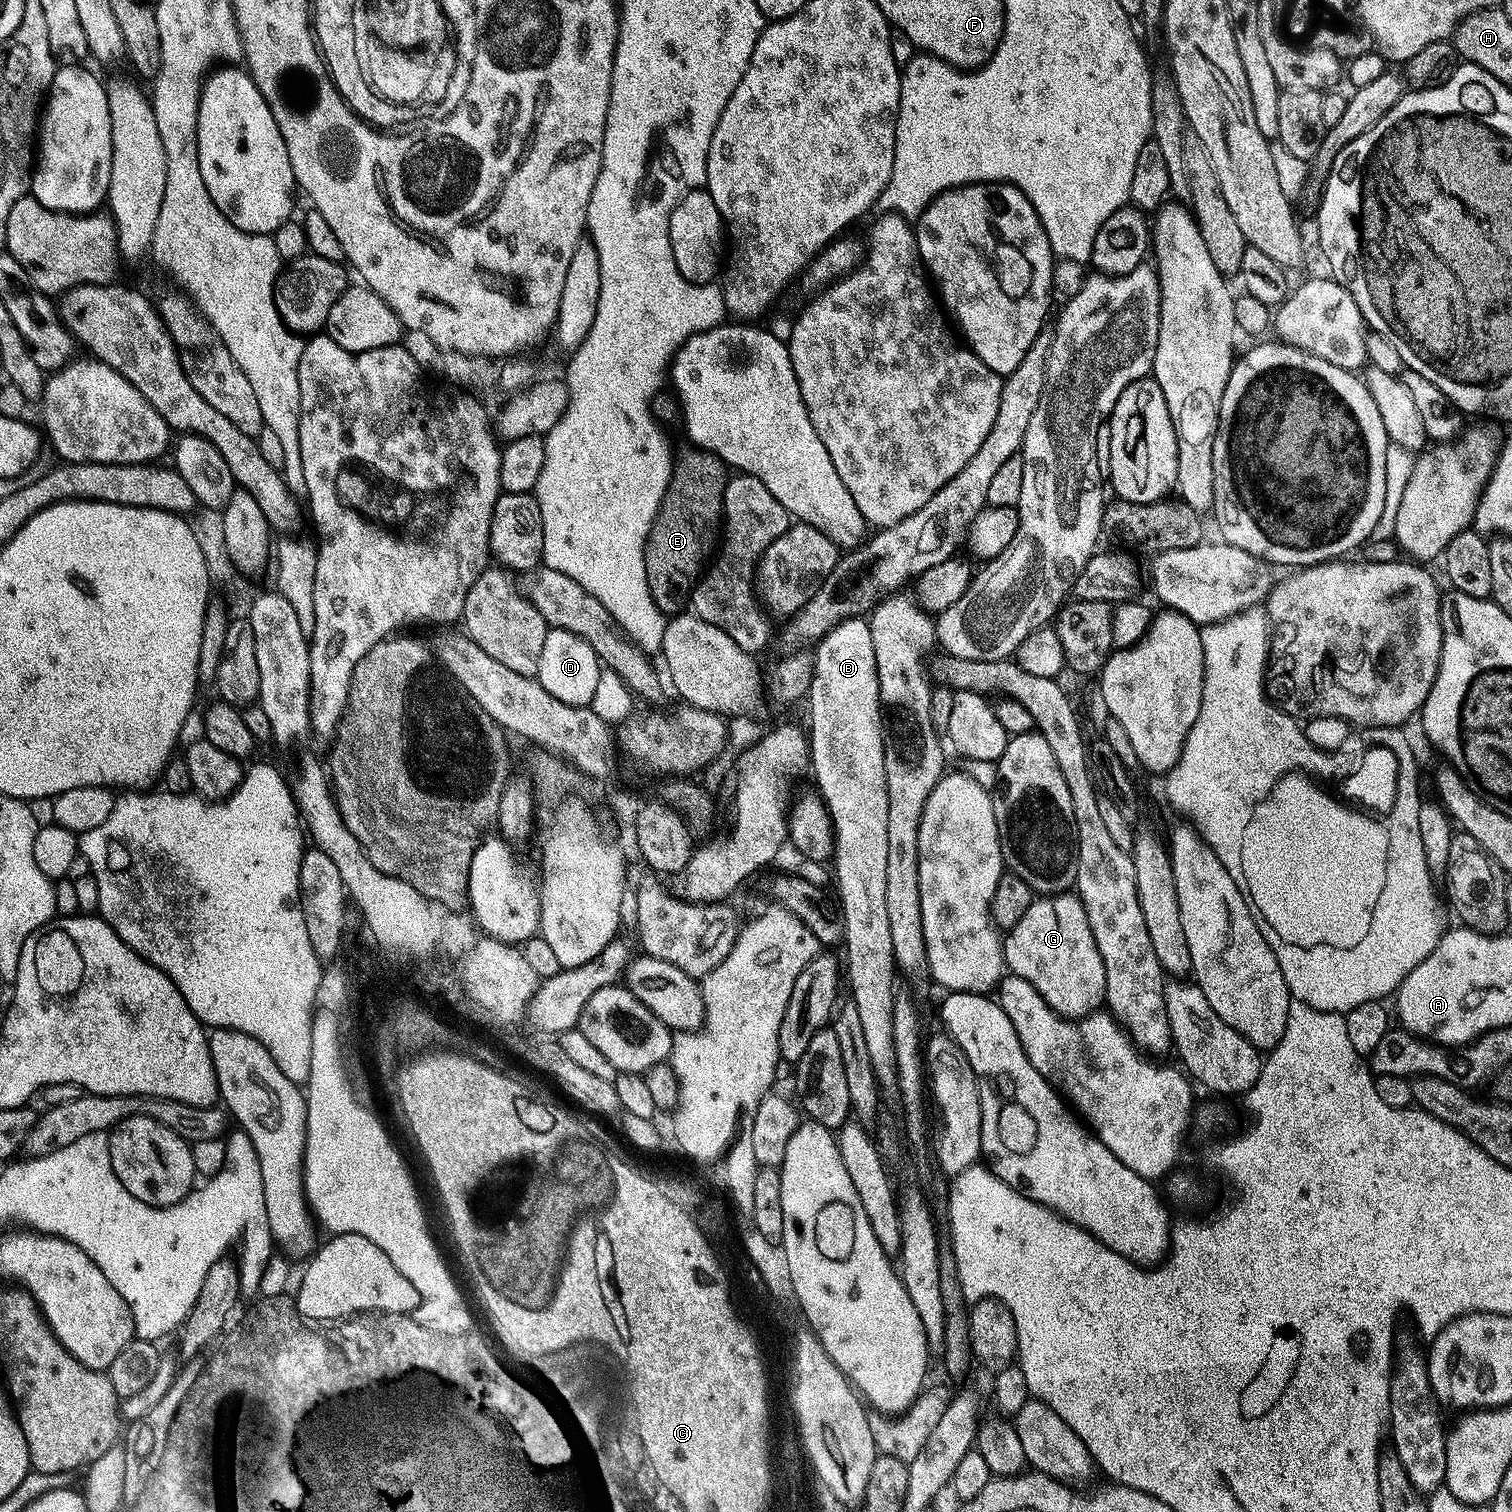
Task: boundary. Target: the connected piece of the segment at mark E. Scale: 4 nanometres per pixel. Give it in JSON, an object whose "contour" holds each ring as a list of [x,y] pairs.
{"contour":[[[687,447],[681,452],[679,449],[675,457],[672,477],[667,490],[664,491],[664,501],[660,504],[660,509],[656,511],[652,528],[648,531],[648,540],[644,543],[646,582],[650,586],[654,606],[658,606],[658,610],[666,614],[680,614],[689,607],[692,591],[696,589],[696,581],[705,571],[718,544],[718,533],[721,531],[724,515],[724,491],[730,479],[729,469],[723,460],[719,460],[712,452],[706,452],[702,448]]]}

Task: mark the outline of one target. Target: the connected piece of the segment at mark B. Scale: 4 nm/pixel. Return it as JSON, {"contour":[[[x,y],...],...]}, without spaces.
{"contour":[[[867,619],[843,620],[840,624],[835,624],[815,645],[814,657],[813,678],[806,697],[809,724],[806,735],[810,749],[810,772],[811,775],[816,775],[815,787],[832,816],[836,888],[840,891],[838,904],[844,918],[842,960],[846,965],[846,986],[852,990],[850,1000],[858,1008],[870,1062],[881,1093],[885,1097],[895,1097],[899,1093],[893,1038],[898,969],[894,958],[894,942],[890,939],[890,921],[886,914],[888,791],[884,757],[884,722],[880,707],[878,670],[874,658],[874,638],[870,638]]]}

